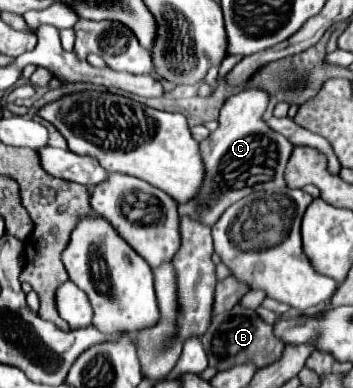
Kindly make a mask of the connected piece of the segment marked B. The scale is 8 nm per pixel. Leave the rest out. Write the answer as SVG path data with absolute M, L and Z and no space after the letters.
M239 304L233 306L229 312L215 316L207 332L201 336L201 342L207 354L209 366L215 368L217 372L229 370L239 364L255 364L257 368L265 368L283 356L283 344L273 336L271 326L265 324L253 310L241 308Z

